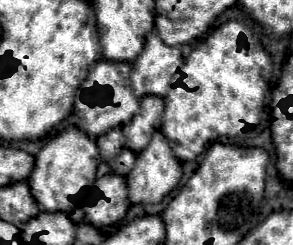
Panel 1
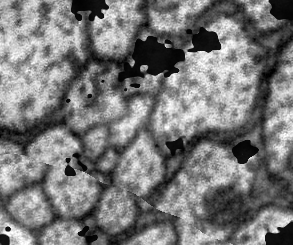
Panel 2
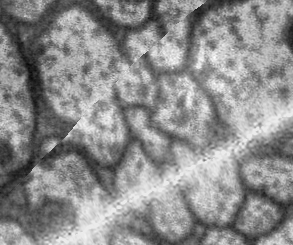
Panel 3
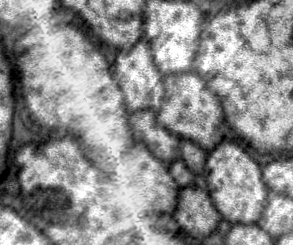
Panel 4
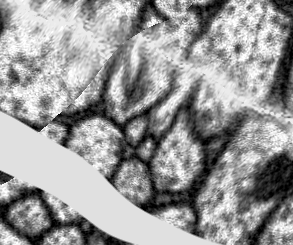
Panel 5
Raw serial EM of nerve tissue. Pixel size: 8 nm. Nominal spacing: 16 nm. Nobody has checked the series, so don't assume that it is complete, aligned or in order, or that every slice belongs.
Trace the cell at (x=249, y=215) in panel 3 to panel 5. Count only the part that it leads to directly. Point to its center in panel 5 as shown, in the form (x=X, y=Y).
(x=28, y=216)

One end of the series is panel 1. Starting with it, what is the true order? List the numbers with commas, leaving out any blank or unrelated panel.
1, 4, 3, 2, 5

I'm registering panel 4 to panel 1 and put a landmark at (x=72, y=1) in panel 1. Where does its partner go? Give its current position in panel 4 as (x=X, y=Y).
(x=225, y=15)

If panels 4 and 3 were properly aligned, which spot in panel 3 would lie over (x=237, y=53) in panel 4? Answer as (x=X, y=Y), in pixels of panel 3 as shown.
(x=229, y=50)

